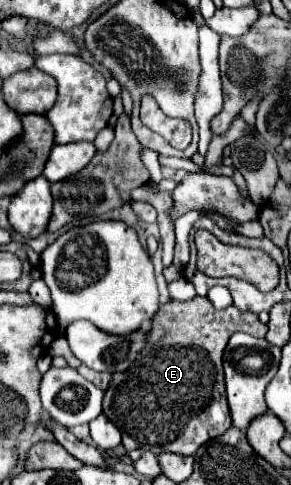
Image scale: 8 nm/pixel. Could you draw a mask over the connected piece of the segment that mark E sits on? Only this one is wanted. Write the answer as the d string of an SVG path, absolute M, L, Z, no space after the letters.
M193 297L189 301L169 299L159 307L157 317L153 317L153 327L147 333L149 343L139 353L137 361L123 373L113 373L111 385L105 391L103 413L119 427L123 433L123 445L127 451L143 449L155 455L163 451L193 455L203 443L213 437L223 435L231 425L231 413L225 401L225 381L223 381L223 349L229 337L237 331L251 333L253 337L265 337L267 325L259 321L255 313L239 311L229 305L227 309L215 309L207 297Z

